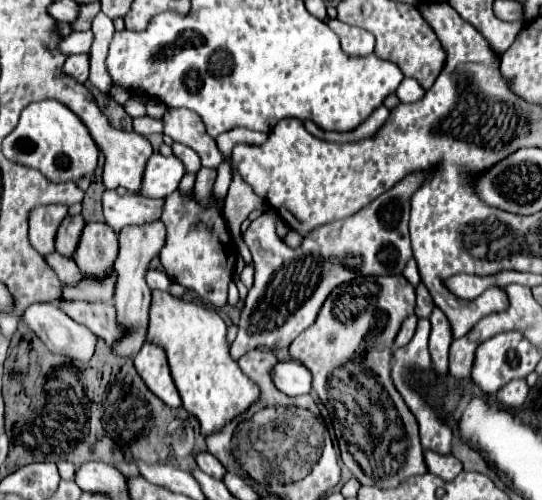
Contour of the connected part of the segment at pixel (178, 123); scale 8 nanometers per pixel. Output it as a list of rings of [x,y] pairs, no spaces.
[[[167,109],[163,115],[163,133],[173,141],[195,149],[205,167],[217,169],[217,165],[225,161],[215,145],[215,139],[205,133],[205,125],[197,113],[187,109]]]

